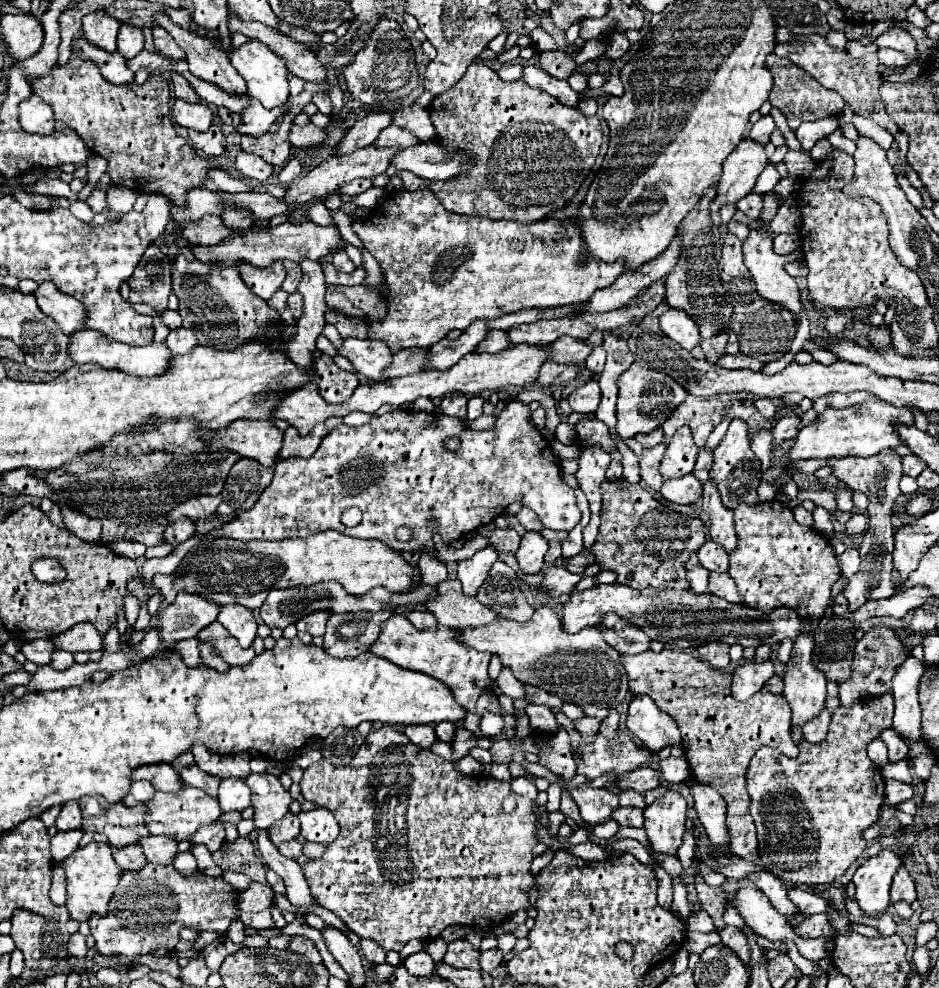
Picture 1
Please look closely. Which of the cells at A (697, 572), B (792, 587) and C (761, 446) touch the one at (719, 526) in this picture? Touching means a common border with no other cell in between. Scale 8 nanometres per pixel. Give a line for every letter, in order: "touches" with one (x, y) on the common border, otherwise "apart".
A: apart
B: touches (734, 530)
C: apart

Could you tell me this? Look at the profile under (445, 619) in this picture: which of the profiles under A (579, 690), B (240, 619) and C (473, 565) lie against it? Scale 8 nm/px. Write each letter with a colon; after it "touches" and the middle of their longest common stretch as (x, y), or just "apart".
A: touches (479, 626)
B: apart
C: touches (461, 588)

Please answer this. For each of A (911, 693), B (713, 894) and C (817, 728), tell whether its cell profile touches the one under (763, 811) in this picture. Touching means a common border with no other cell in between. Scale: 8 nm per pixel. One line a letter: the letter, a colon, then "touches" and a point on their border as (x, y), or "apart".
A: touches (893, 708)
B: apart
C: touches (826, 734)

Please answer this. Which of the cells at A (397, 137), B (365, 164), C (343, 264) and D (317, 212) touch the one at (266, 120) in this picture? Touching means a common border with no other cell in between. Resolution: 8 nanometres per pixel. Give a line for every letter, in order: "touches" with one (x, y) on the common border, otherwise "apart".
A: apart
B: apart
C: apart
D: apart

